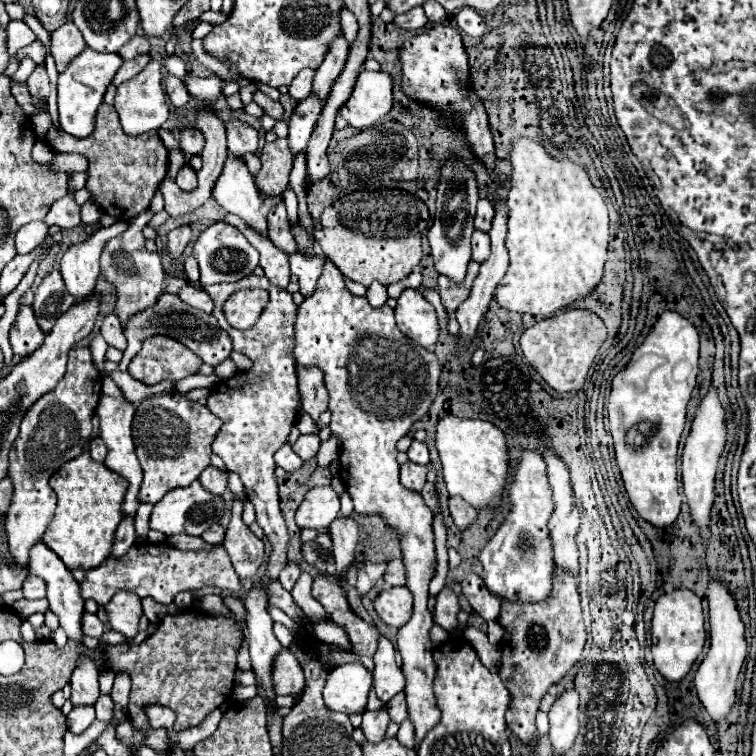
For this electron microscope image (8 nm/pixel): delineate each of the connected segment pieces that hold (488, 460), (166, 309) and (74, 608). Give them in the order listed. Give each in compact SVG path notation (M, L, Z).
M444 416L436 428L436 448L450 496L462 496L474 508L498 510L510 474L510 450L504 432L492 422Z
M162 294L152 308L146 308L144 312L136 314L128 322L128 328L124 330L124 334L126 334L126 338L136 338L136 340L128 340L128 348L124 350L124 358L122 358L120 366L128 366L128 362L136 354L138 344L142 342L142 338L154 336L156 332L182 342L196 356L200 356L202 362L206 362L210 366L222 364L224 360L230 358L230 352L232 352L232 340L230 340L230 336L218 326L218 320L212 314L206 314L206 312L202 312L198 308L192 308L192 306L184 304L176 294Z
M38 542L32 552L30 552L30 574L40 576L46 582L46 590L48 590L48 602L50 602L50 610L60 618L60 626L66 630L70 640L82 642L82 628L80 628L80 620L84 614L84 600L80 596L80 584L74 580L72 572L64 566L64 562L50 550L46 548L42 542Z

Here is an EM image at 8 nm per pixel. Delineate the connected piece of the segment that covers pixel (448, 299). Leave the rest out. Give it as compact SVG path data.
M470 260L466 278L464 278L460 284L456 284L454 280L448 280L448 276L440 276L440 278L438 278L438 292L440 292L442 304L446 306L446 310L448 310L448 314L450 314L448 332L450 332L452 336L458 334L458 322L456 322L456 318L454 318L454 312L456 312L456 308L468 298L468 292L472 290L472 282L474 282L474 278L478 276L478 268L480 268L480 264L476 264L476 260Z

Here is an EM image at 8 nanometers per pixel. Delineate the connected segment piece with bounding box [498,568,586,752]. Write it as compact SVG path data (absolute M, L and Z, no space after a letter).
M554 570L554 588L546 602L542 604L512 604L502 602L500 626L504 628L504 636L500 644L508 644L502 648L502 664L500 678L512 692L512 706L506 712L506 726L522 744L526 744L532 752L538 746L538 730L536 730L536 714L540 712L540 702L550 686L558 684L570 668L582 656L586 644L586 628L580 610L580 596L576 580L568 572Z

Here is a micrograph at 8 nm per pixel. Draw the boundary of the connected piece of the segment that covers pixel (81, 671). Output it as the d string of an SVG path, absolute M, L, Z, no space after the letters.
M80 654L76 660L76 668L72 672L70 678L70 686L72 686L72 704L94 704L100 696L98 690L98 666L96 662L88 656L88 654Z

